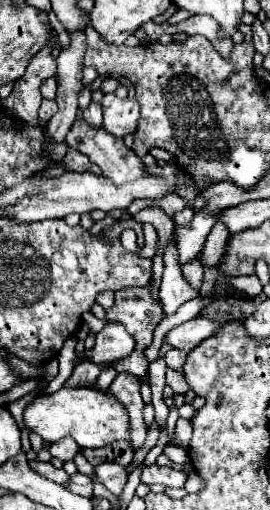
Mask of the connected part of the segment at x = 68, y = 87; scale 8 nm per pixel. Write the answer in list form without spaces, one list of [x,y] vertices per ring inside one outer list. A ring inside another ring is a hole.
[[[77,32],[77,36],[71,36],[71,44],[63,48],[57,56],[57,106],[59,112],[49,120],[47,136],[51,136],[55,142],[63,142],[65,134],[69,132],[75,114],[77,114],[77,94],[83,88],[83,54],[85,54],[85,32]]]

